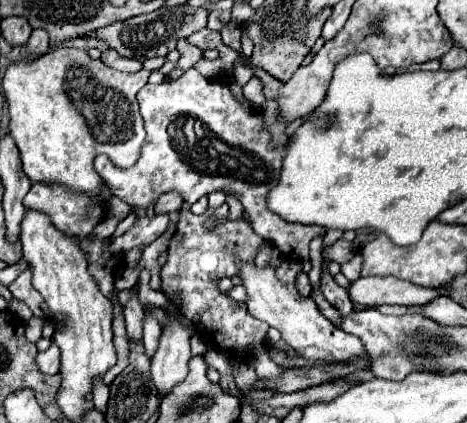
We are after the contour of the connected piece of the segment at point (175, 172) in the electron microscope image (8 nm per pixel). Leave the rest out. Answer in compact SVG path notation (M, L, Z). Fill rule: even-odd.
M190 68L174 82L162 82L160 86L146 84L138 92L138 102L146 128L138 162L124 170L116 168L104 154L94 160L96 172L114 196L130 206L150 208L160 194L170 190L176 190L190 204L202 194L208 196L216 190L236 194L252 230L266 242L274 242L282 254L292 254L294 260L298 260L298 250L308 250L308 244L316 236L326 234L320 226L288 224L266 208L264 198L276 184L274 176L280 174L284 146L270 148L270 134L264 130L262 116L246 110L232 96L226 82L206 80Z

